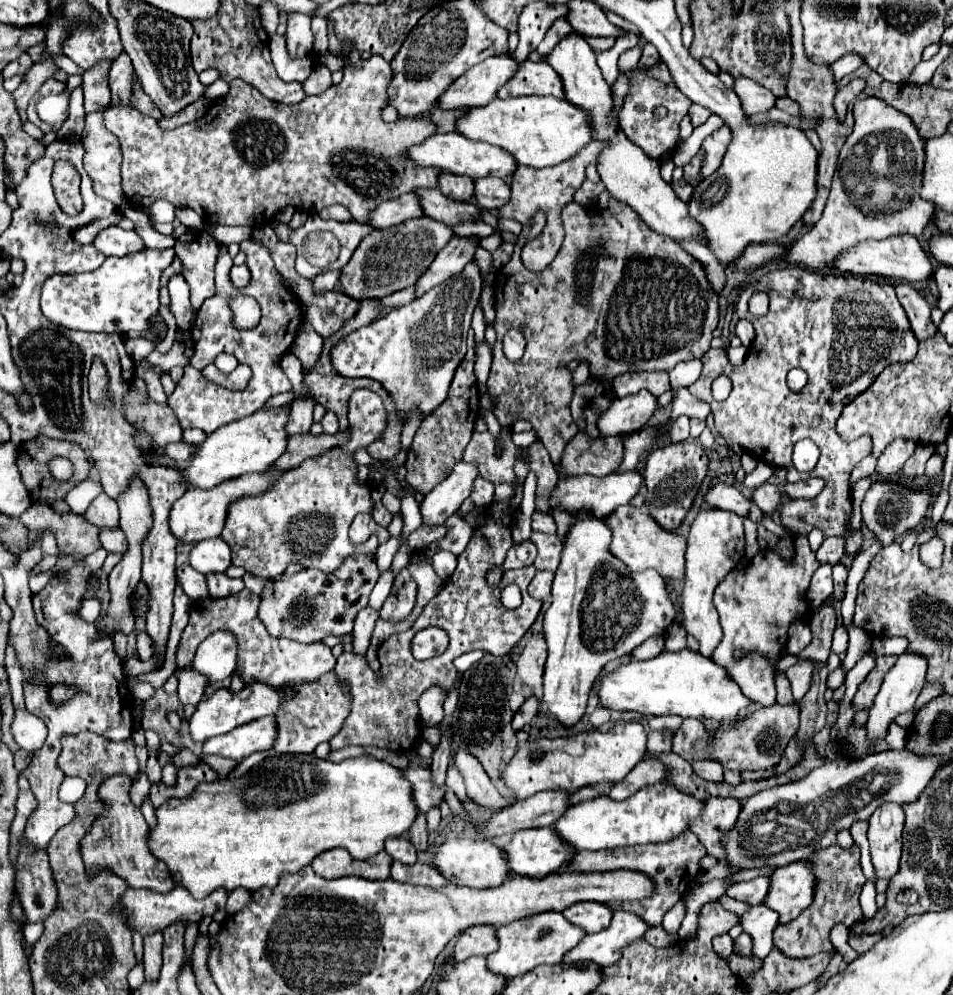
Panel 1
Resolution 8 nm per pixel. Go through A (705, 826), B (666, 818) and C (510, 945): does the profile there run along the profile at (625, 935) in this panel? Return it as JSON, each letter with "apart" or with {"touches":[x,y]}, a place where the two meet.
{"A":"apart","B":"apart","C":{"touches":[573,947]}}

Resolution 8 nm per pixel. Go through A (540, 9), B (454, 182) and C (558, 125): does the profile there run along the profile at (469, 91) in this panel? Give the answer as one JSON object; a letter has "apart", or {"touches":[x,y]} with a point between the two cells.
{"A":{"touches":[514,59]},"B":"apart","C":{"touches":[482,105]}}

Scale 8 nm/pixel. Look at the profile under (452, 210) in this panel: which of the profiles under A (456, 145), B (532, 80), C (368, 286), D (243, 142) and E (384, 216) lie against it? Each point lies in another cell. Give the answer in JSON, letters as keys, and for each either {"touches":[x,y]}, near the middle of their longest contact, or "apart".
{"A":"apart","B":"apart","C":{"touches":[438,220]},"D":{"touches":[423,185]},"E":{"touches":[417,203]}}

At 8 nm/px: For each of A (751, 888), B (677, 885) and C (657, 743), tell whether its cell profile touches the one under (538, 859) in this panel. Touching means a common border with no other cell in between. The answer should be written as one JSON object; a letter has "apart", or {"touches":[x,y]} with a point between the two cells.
{"A":"apart","B":{"touches":[566,861]},"C":"apart"}

